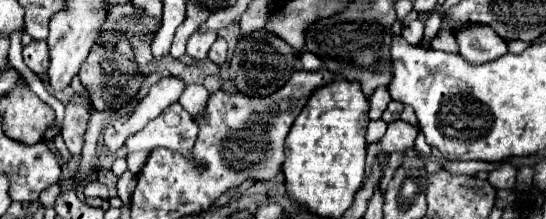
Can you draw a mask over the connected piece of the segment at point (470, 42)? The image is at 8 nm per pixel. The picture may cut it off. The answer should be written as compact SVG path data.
M466 24L456 30L460 56L470 64L498 60L508 52L506 40L500 38L488 24Z

